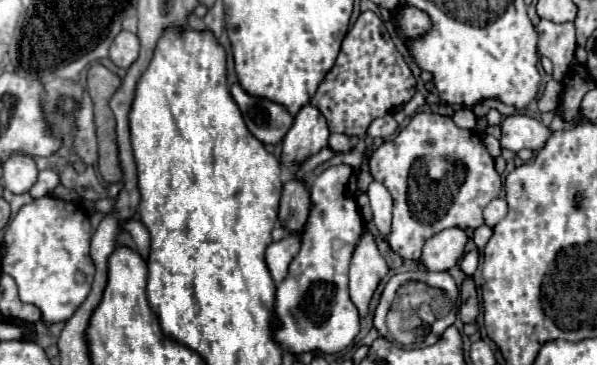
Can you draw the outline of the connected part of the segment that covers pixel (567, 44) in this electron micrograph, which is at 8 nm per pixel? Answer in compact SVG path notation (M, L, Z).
M541 19L537 25L539 33L539 55L549 57L553 61L553 79L561 81L567 75L569 63L573 59L575 43L575 25L573 23L553 23Z

